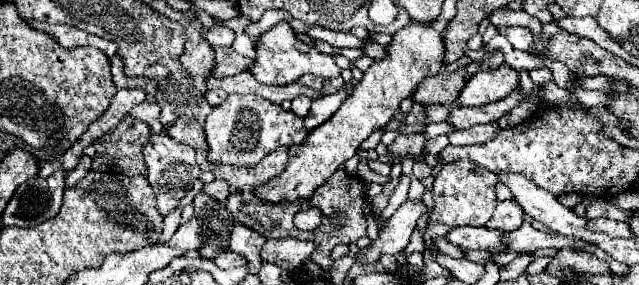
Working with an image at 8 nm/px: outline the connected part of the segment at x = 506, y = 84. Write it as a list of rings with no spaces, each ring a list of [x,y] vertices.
[[[500,65],[494,71],[476,73],[460,91],[460,105],[486,105],[510,95],[520,81],[520,73],[510,65]]]

